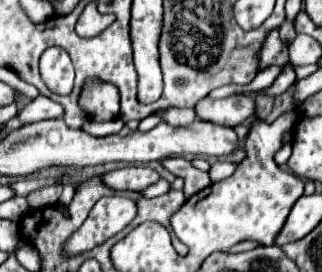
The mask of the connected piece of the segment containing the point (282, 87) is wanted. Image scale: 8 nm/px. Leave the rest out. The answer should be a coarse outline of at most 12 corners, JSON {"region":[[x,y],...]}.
{"region":[[291,66],[284,70],[269,90],[261,90],[263,96],[281,96],[295,84]]}

